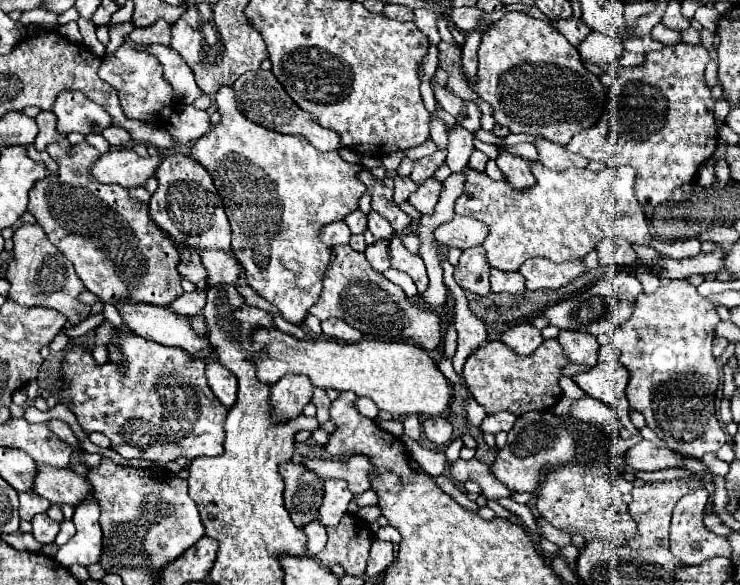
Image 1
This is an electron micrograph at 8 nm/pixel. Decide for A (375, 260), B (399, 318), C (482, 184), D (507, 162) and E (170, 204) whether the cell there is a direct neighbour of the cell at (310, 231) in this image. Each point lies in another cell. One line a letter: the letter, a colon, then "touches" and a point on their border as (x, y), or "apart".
A: apart
B: touches (321, 281)
C: apart
D: apart
E: touches (218, 195)

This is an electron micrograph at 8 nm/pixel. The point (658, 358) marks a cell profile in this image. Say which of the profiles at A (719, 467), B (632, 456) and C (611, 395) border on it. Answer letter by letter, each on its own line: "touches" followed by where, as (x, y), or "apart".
A: touches (707, 453)
B: touches (675, 451)
C: touches (627, 384)

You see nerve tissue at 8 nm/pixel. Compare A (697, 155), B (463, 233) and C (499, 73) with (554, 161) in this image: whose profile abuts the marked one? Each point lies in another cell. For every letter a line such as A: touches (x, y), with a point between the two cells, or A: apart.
A: touches (576, 153)
B: apart
C: touches (552, 141)

